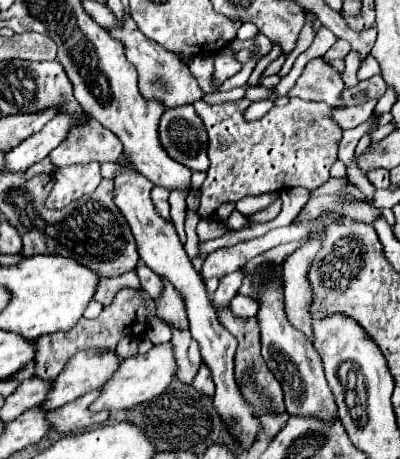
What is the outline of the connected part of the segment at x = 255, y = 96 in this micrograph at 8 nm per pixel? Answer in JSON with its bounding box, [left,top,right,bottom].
[245,86,274,102]

